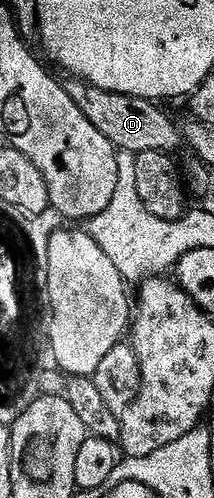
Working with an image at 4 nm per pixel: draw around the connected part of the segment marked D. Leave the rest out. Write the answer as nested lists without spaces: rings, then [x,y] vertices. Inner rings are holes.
[[[69,77],[63,83],[64,91],[78,104],[82,116],[110,140],[117,150],[125,150],[138,155],[142,152],[162,152],[172,154],[182,146],[182,130],[164,110],[159,110],[155,101],[146,98],[131,98],[118,92],[106,92],[97,86],[89,86],[87,82]]]

